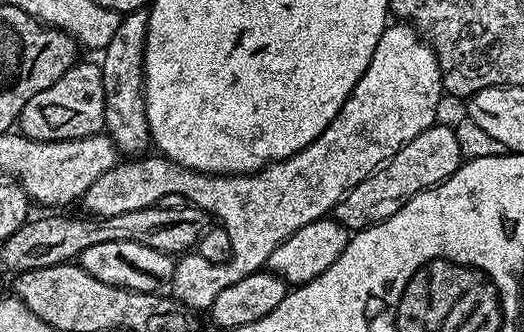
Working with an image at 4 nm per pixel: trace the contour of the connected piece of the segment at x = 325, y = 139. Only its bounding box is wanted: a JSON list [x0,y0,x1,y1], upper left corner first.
[82,21,444,313]

